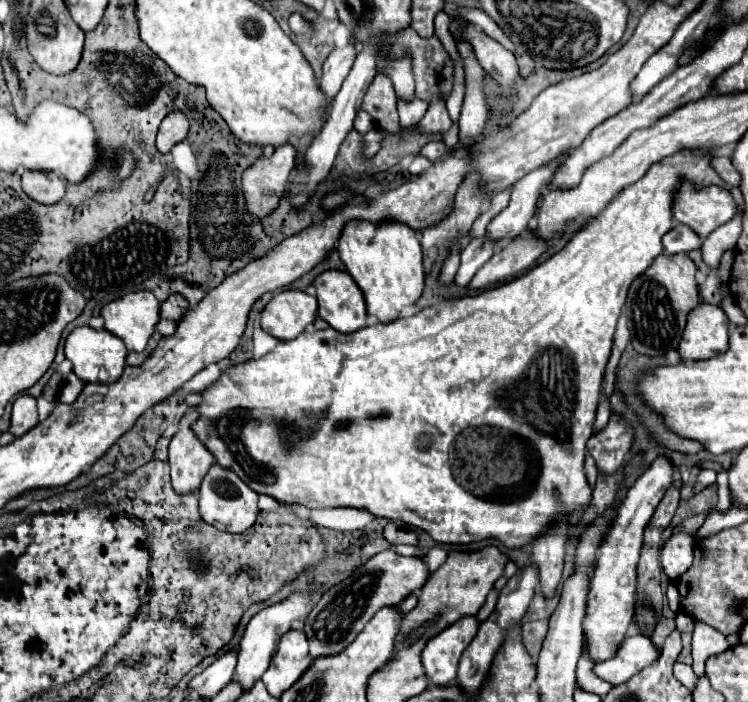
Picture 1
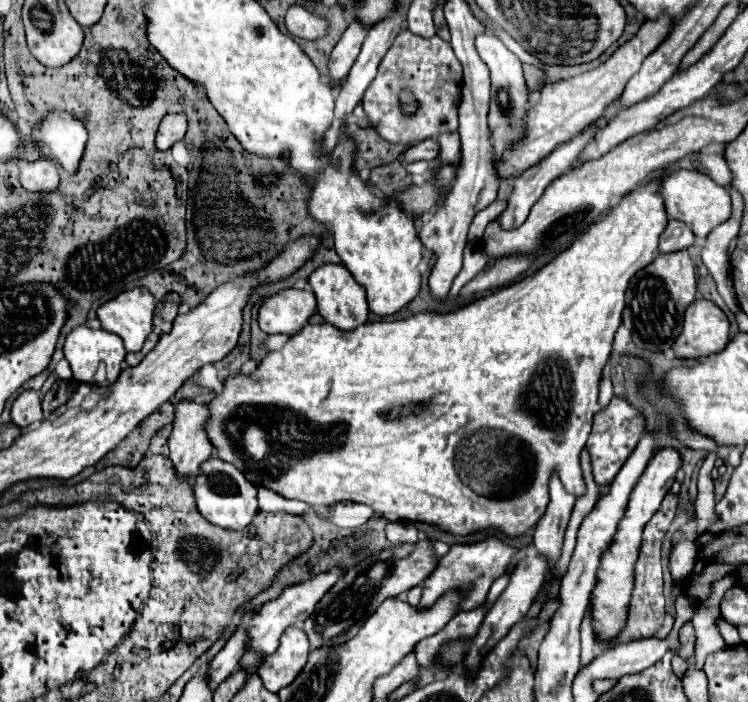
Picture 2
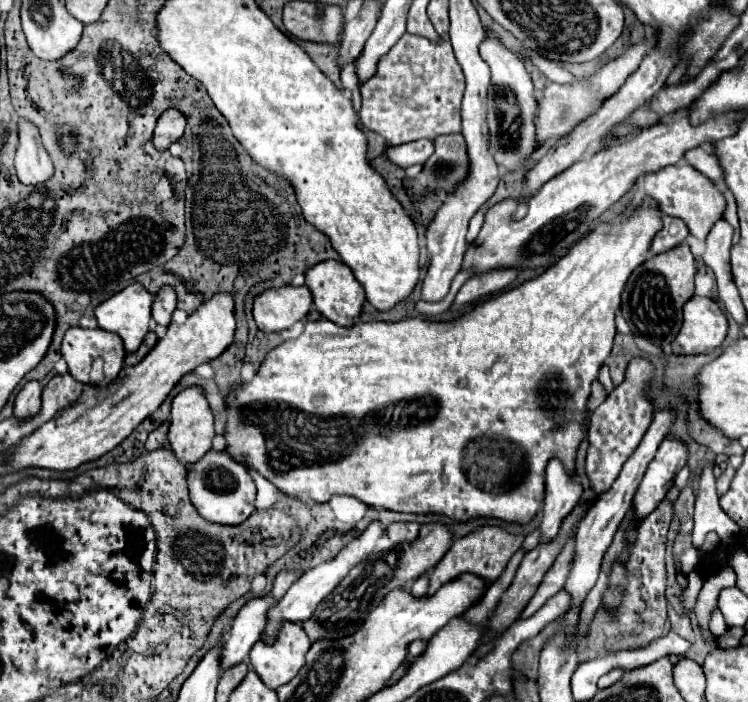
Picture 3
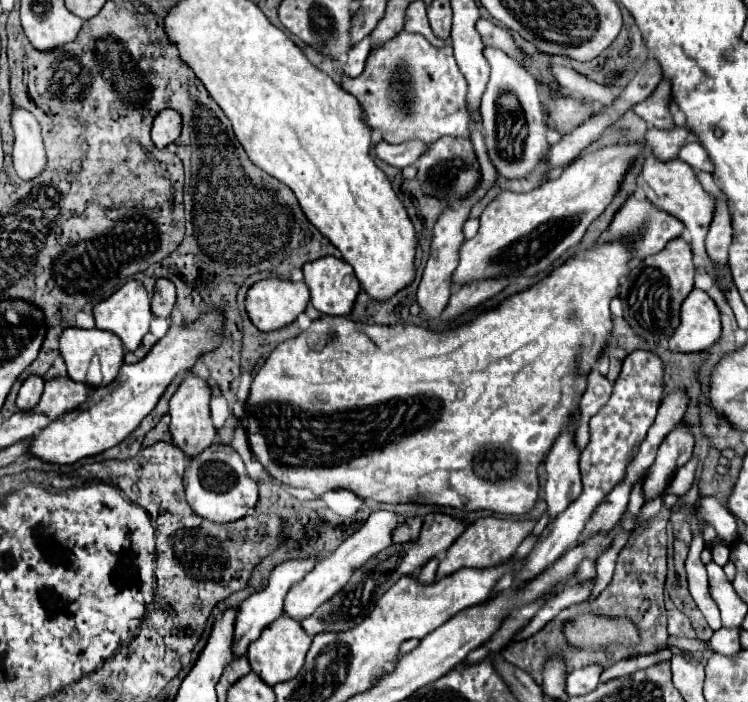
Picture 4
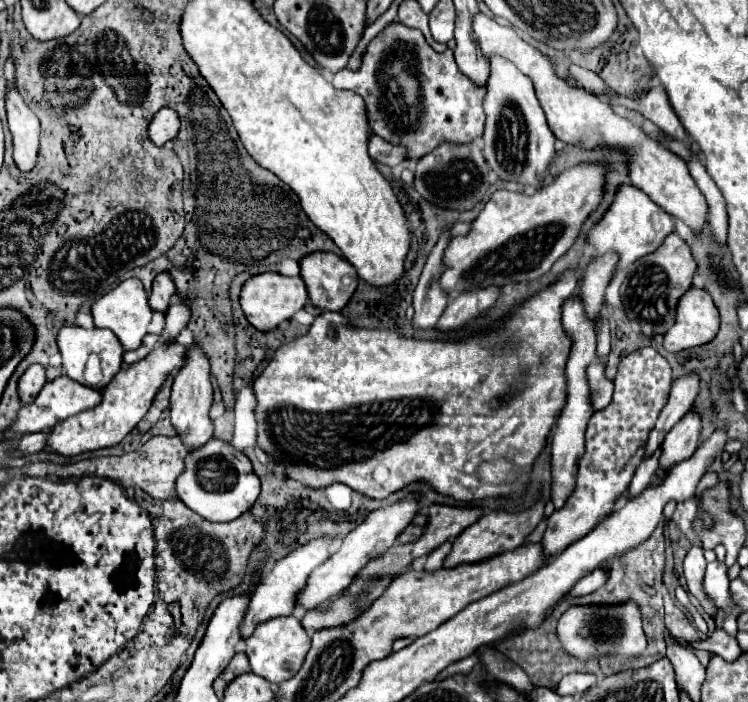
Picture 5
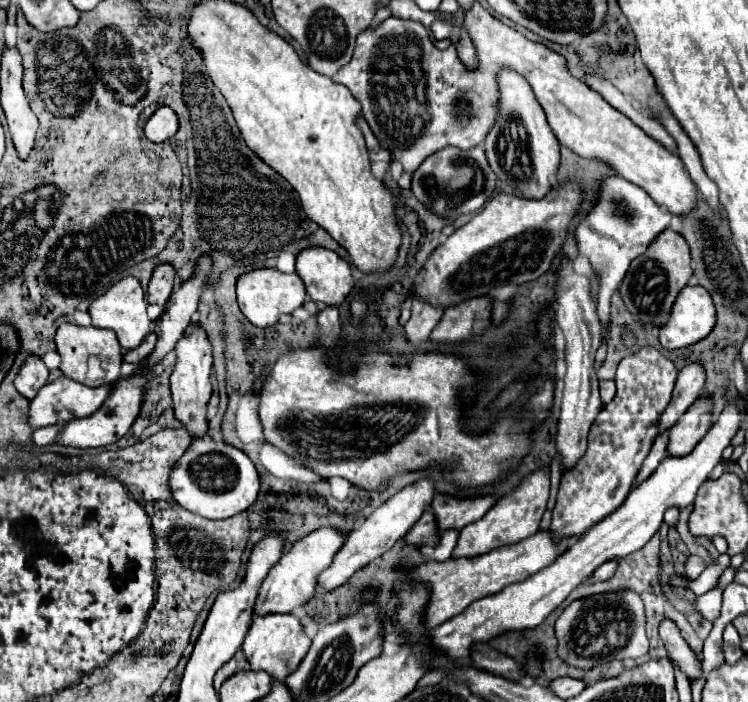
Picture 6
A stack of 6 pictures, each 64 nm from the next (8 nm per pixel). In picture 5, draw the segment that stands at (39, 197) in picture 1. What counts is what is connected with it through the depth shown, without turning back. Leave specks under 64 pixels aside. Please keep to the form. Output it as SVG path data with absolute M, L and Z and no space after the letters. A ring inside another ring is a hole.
M10 78L10 88L6 94L6 112L10 134L14 138L14 162L20 170L32 170L38 156L40 122L22 100L14 78Z

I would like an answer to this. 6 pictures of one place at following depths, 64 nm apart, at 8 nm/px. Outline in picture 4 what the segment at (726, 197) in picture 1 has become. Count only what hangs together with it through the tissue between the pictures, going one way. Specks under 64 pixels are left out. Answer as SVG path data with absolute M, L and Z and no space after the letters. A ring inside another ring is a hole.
M648 152L646 160L644 160L644 170L638 174L636 184L640 188L644 188L646 198L658 208L664 210L672 216L676 216L692 234L692 244L696 248L704 246L704 238L712 220L712 212L714 212L714 198L710 194L706 194L700 186L700 182L696 180L694 168L682 160L670 160L670 162L660 162L660 158L656 158L652 152Z

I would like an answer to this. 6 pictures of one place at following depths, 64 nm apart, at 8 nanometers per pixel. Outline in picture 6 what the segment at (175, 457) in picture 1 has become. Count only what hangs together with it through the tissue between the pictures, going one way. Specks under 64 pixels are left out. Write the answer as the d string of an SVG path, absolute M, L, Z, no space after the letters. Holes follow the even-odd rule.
M190 324L192 332L184 336L176 344L176 364L174 372L170 376L170 388L172 388L172 408L176 418L190 430L192 436L204 436L208 422L206 422L206 404L212 396L212 386L210 386L210 368L212 368L212 344L208 340L206 330L198 324Z

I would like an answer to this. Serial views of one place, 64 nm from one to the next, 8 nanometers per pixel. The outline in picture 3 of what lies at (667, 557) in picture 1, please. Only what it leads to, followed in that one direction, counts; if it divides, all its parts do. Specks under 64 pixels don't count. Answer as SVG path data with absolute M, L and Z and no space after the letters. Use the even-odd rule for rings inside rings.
M688 548L682 558L680 558L680 564L682 564L682 572L688 574L694 570L694 566L700 562L700 554L694 550L694 548Z

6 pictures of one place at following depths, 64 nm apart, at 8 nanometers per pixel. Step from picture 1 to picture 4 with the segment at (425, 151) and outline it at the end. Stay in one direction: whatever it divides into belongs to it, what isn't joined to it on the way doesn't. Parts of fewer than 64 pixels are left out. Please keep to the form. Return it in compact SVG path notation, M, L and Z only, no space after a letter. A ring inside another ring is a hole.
M380 140L372 150L376 158L380 158L382 162L396 166L396 168L406 168L420 158L420 154L426 150L426 144L418 140L404 142L404 144L388 144Z

